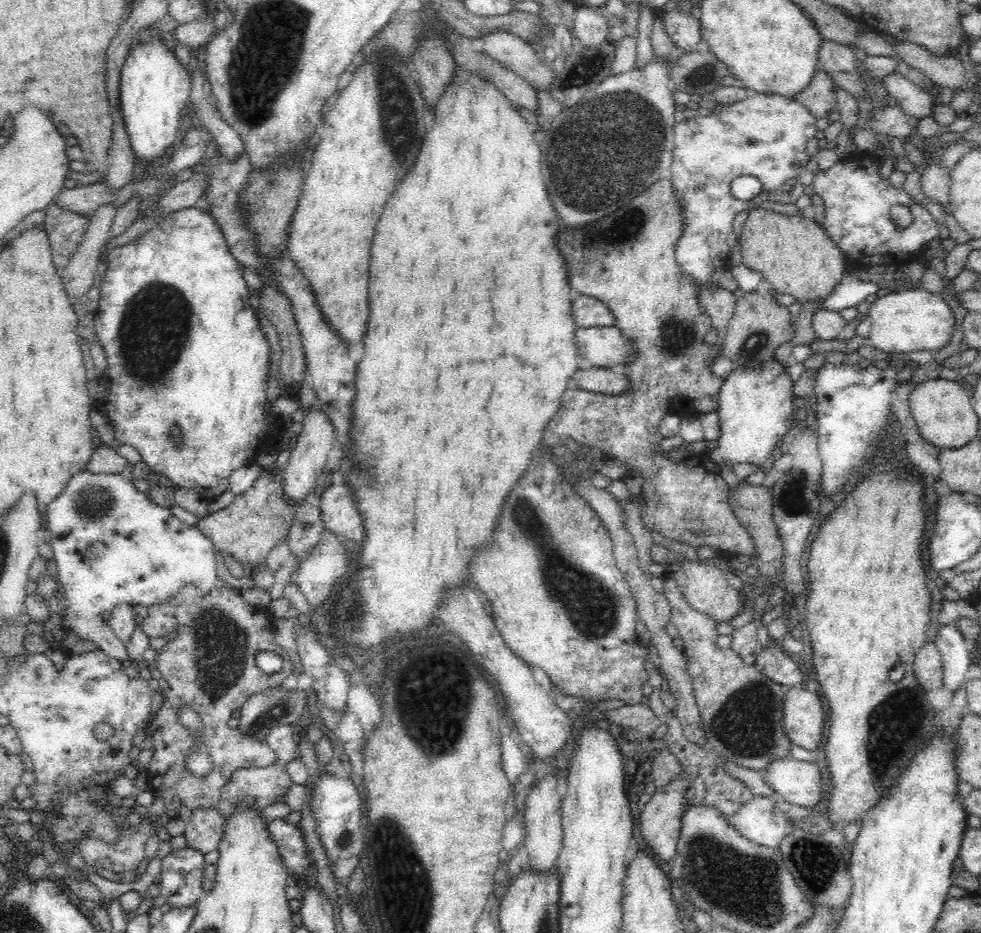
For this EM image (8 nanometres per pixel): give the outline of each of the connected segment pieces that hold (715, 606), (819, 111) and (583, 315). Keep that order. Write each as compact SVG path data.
M682 559L684 566L675 573L684 600L713 621L726 622L742 610L734 589L725 583L724 572Z
M817 71L810 84L802 92L795 94L794 99L803 104L816 120L826 117L836 107L834 84L826 71Z
M580 294L573 295L571 316L578 327L588 328L614 324L612 312L602 302Z

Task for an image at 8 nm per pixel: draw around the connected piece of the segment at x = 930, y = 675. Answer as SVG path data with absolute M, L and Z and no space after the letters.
M926 640L918 650L913 671L924 690L936 690L942 686L943 664L935 641Z

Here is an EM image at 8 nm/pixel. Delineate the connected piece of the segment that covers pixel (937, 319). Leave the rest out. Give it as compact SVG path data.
M901 289L879 293L871 299L867 320L871 331L869 340L882 352L905 353L939 350L948 344L954 330L954 316L949 301L922 289Z

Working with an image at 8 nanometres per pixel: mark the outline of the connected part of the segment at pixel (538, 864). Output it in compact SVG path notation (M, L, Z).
M548 774L540 784L531 787L524 810L525 835L522 845L528 851L530 869L536 873L547 873L556 868L563 845L563 826L561 823L561 799L557 790L557 779Z

